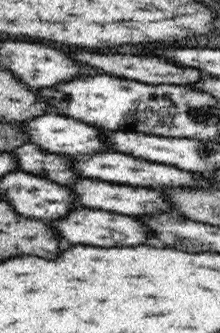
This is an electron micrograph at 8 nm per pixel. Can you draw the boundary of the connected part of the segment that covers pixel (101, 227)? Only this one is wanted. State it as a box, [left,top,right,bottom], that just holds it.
[52,207,150,247]

